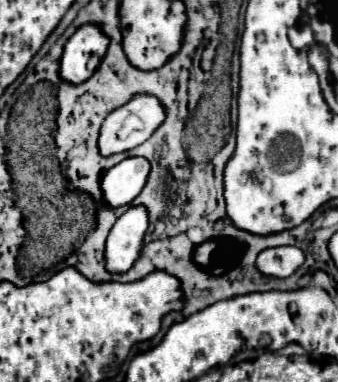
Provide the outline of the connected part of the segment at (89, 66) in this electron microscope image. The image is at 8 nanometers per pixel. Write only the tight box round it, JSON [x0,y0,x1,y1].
[60,26,108,84]

